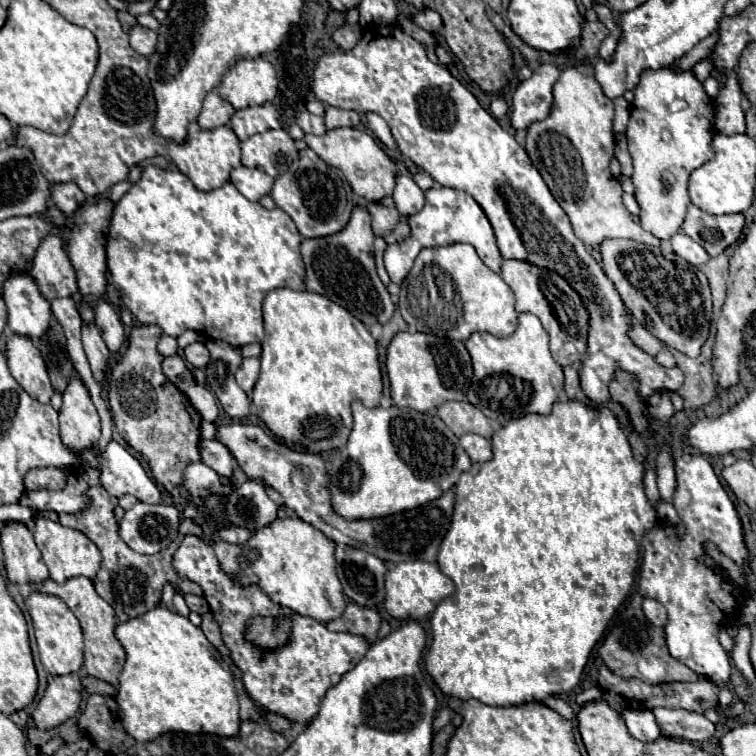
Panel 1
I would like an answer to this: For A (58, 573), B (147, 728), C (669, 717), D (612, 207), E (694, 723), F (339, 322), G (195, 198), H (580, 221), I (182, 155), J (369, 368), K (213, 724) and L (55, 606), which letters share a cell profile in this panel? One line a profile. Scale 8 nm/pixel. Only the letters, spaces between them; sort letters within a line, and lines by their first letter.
A
B K
C E
D H
F J
G
I
L

